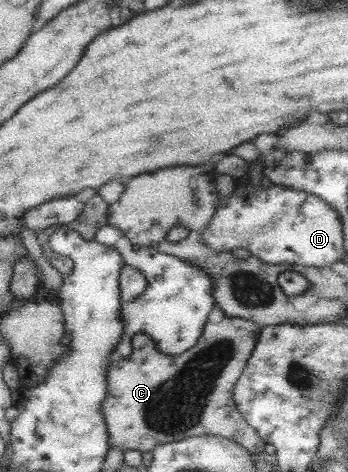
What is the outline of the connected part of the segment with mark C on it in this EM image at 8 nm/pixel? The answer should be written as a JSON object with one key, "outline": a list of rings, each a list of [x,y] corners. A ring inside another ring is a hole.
{"outline":[[[227,317],[221,323],[207,322],[198,344],[181,355],[163,353],[154,338],[149,335],[135,336],[134,352],[130,359],[114,359],[108,369],[110,392],[107,394],[102,412],[109,429],[110,447],[118,447],[123,453],[130,449],[152,452],[158,445],[172,441],[183,441],[193,436],[214,435],[239,442],[250,451],[251,455],[263,453],[267,442],[258,434],[258,429],[243,417],[242,410],[234,400],[235,386],[244,374],[262,331],[262,326],[241,317]],[[211,395],[215,395],[219,403],[211,403],[213,401]]]}

